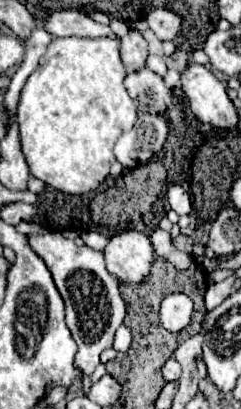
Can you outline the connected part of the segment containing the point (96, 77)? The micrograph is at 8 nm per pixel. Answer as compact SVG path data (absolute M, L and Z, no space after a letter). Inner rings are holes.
M56 37L42 55L38 69L28 77L22 89L16 113L22 153L30 173L62 193L82 195L98 189L116 159L112 149L118 135L132 129L136 123L136 105L122 85L126 69L120 61L118 47L120 41L112 37Z

